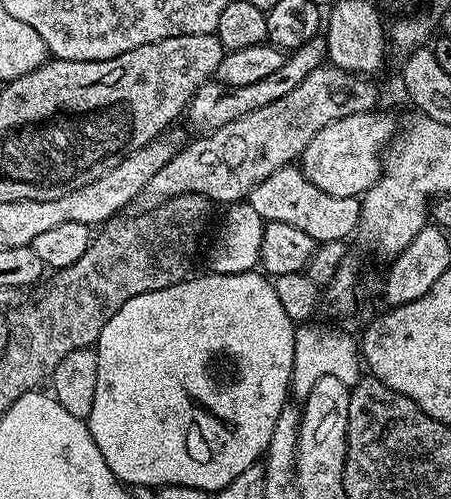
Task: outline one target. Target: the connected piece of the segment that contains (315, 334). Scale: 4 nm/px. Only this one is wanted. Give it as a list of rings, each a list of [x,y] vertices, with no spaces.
[[[302,322],[294,330],[290,390],[293,399],[298,402],[305,402],[308,394],[312,394],[312,389],[316,387],[316,382],[320,382],[320,378],[340,378],[340,382],[353,386],[364,375],[359,341],[355,337],[353,340],[342,328],[333,328],[330,324],[318,323]]]

